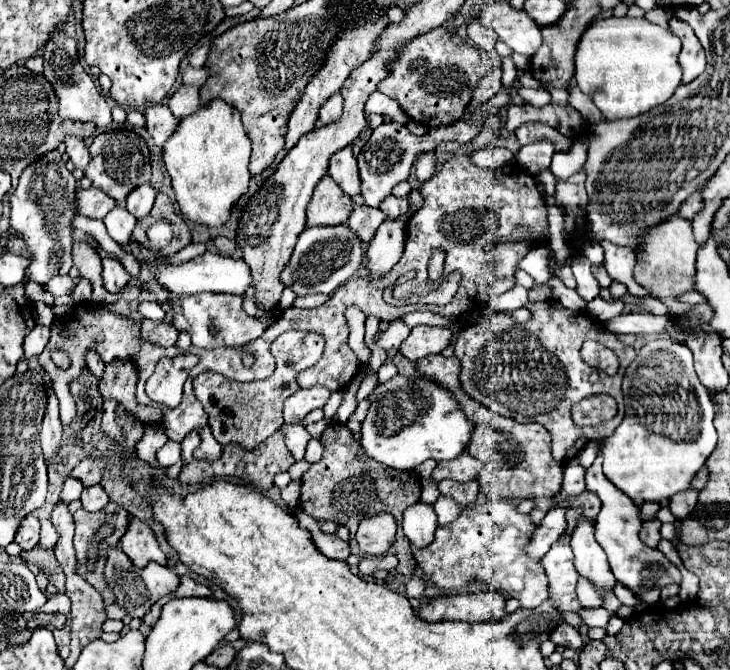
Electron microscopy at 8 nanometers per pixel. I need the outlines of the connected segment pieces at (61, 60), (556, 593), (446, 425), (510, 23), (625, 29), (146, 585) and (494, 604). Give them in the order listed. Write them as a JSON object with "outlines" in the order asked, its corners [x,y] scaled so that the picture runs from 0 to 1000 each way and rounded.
{"outlines":[[[[77,43],[77,49],[71,52],[74,55],[66,61],[58,85],[60,85],[60,115],[68,121],[79,145],[82,175],[99,178],[99,181],[126,181],[134,190],[148,190],[155,181],[151,175],[151,157],[142,148],[142,142],[134,136],[126,115],[115,106],[112,94],[107,91],[104,61],[93,55],[85,43]]],[[[775,804],[762,807],[742,831],[742,843],[751,858],[753,894],[762,897],[767,912],[792,913],[800,907],[789,894],[789,870],[795,855],[784,840],[784,816]]],[[[542,560],[507,590],[507,610],[496,631],[496,667],[507,685],[548,703],[567,703],[584,685],[622,685],[644,658],[647,631],[630,616],[622,593],[592,569]]],[[[671,1],[663,7],[658,34],[663,40],[674,40],[685,61],[690,61],[704,79],[729,85],[742,67],[740,40],[721,19],[701,13],[696,4]]],[[[836,25],[805,37],[789,64],[786,118],[797,139],[808,142],[827,178],[860,178],[910,154],[932,127],[932,58],[918,43],[885,28]]],[[[148,813],[148,828],[145,828],[145,846],[142,846],[142,864],[148,870],[148,876],[156,882],[159,888],[159,900],[173,909],[175,918],[181,921],[189,921],[195,924],[203,909],[222,891],[238,885],[244,879],[244,858],[238,858],[230,846],[225,843],[216,843],[214,837],[205,837],[203,843],[197,846],[186,846],[181,843],[181,837],[173,831],[173,825],[159,813],[159,816],[151,816]]],[[[658,882],[649,888],[622,888],[589,897],[573,912],[575,924],[586,930],[600,927],[638,927],[638,930],[666,930],[688,927],[696,921],[693,894],[682,882]]]]}

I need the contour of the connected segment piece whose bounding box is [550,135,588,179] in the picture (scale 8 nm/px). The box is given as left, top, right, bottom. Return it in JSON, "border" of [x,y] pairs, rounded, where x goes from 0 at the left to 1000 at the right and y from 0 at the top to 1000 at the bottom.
{"border":[[[795,201],[784,210],[786,216],[775,228],[762,228],[753,246],[753,255],[764,267],[778,267],[784,264],[792,252],[797,252],[803,240],[803,225],[805,225],[805,204]]]}

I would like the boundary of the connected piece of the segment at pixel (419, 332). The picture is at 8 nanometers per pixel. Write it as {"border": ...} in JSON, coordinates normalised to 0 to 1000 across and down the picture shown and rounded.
{"border":[[[570,485],[562,500],[551,509],[548,527],[562,539],[578,536],[584,530],[605,527],[616,512],[619,494],[614,488],[592,488],[592,485]]]}

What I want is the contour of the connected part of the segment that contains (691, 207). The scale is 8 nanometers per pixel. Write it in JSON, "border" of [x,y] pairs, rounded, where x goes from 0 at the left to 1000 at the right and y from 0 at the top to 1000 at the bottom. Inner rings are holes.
{"border":[[[953,288],[953,294],[945,294],[945,300],[937,300],[937,306],[932,309],[932,324],[937,324],[940,330],[948,330],[951,321],[964,312],[964,303],[962,303],[962,294]]]}

